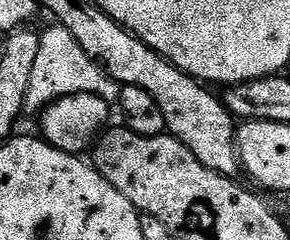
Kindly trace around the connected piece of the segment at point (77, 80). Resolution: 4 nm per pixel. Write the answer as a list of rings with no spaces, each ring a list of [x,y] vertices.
[[[51,24],[47,31],[39,35],[40,47],[34,61],[32,76],[29,79],[26,96],[26,109],[42,111],[44,108],[70,94],[96,94],[108,104],[118,103],[120,83],[107,75],[102,65],[87,55],[85,48],[73,40],[73,32],[58,24]]]

